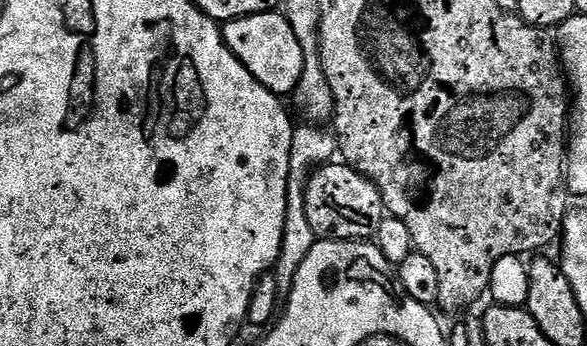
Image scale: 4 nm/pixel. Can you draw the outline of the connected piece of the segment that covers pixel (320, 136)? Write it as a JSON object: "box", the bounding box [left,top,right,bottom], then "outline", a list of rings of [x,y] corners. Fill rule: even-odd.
{"box":[275,124,338,296],"outline":[[[317,124],[301,125],[298,125],[293,132],[291,164],[289,165],[289,203],[287,204],[287,216],[283,224],[283,244],[275,267],[281,296],[287,296],[292,292],[293,281],[299,272],[299,264],[303,264],[303,260],[307,260],[307,252],[311,252],[313,245],[319,241],[315,232],[311,230],[307,215],[304,212],[305,186],[308,184],[310,175],[313,174],[315,168],[326,163],[332,163],[338,153],[336,137],[328,129]]]}

